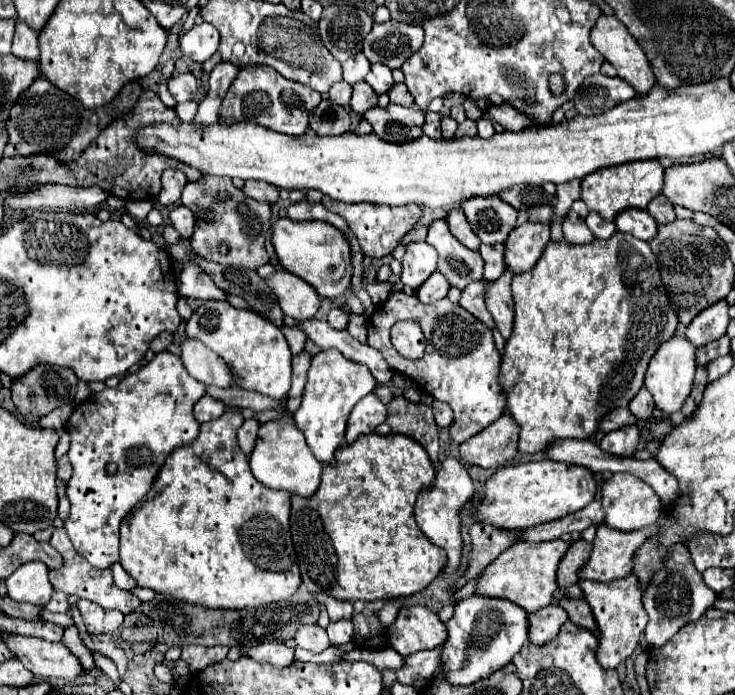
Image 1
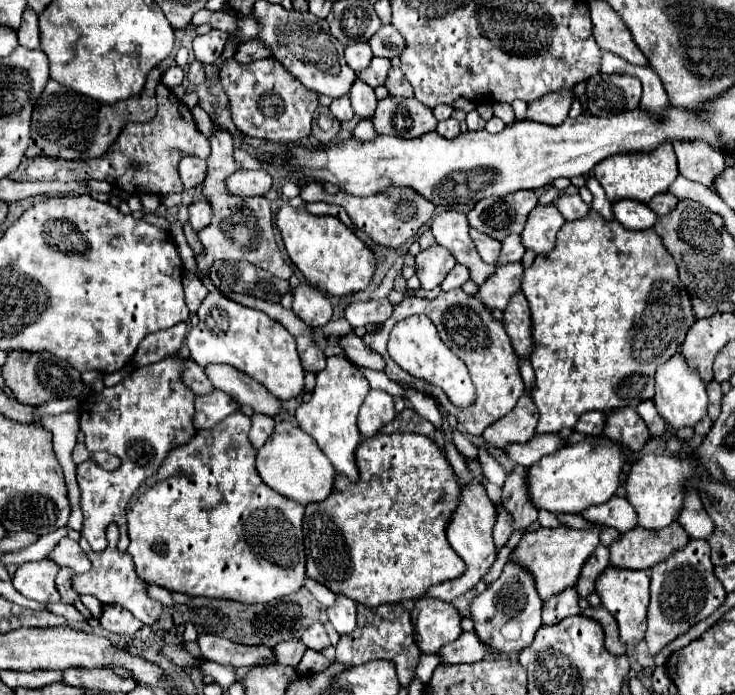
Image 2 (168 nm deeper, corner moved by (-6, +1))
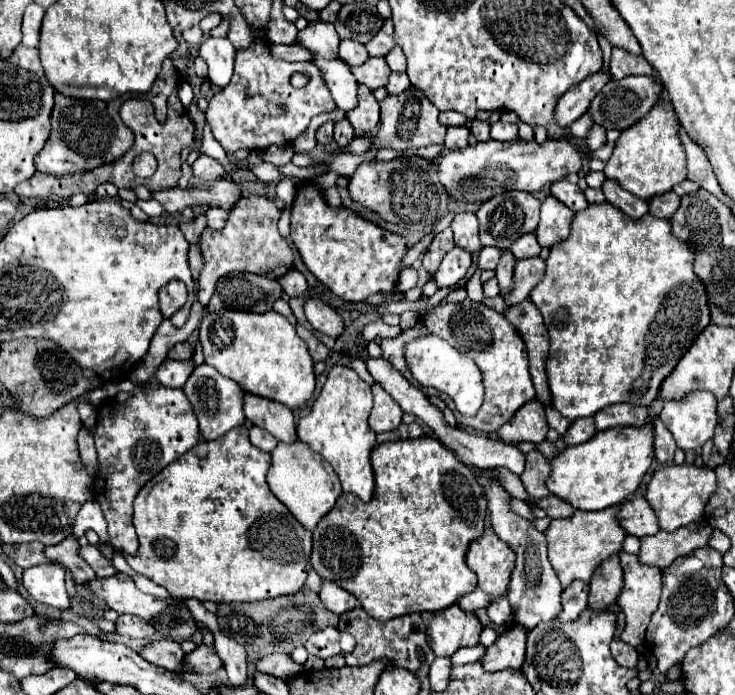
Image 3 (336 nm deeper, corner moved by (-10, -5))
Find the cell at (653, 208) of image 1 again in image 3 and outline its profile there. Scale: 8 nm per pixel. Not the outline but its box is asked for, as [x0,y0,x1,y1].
[649,191,679,219]

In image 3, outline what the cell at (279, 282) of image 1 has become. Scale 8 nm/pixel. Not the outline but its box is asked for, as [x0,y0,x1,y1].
[305,297,345,339]

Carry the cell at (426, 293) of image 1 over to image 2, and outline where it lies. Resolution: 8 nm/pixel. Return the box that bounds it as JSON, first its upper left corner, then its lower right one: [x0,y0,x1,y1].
[441,265,467,291]

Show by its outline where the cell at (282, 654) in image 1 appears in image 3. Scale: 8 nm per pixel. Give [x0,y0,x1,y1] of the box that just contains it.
[181,645,223,673]

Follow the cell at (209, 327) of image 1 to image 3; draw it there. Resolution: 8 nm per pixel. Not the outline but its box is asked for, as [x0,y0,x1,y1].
[199,311,315,409]

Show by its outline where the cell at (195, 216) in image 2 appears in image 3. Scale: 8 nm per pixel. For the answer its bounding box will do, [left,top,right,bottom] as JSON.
[205,207,231,229]

